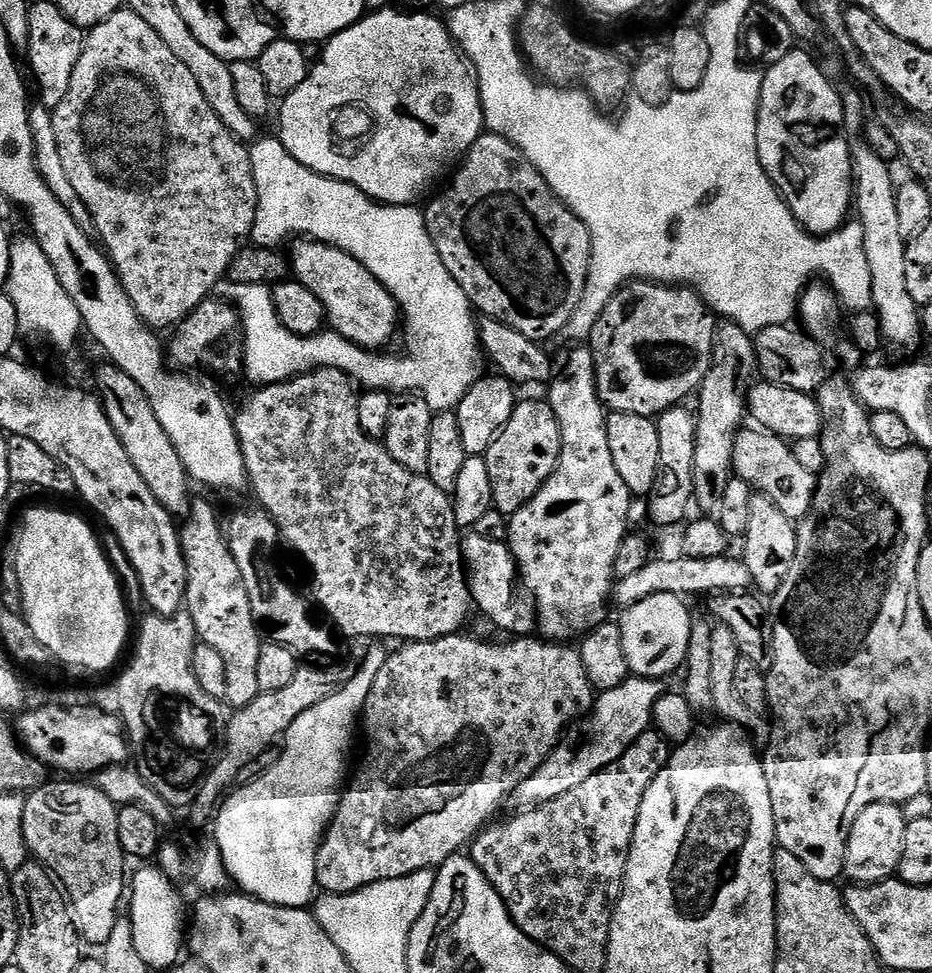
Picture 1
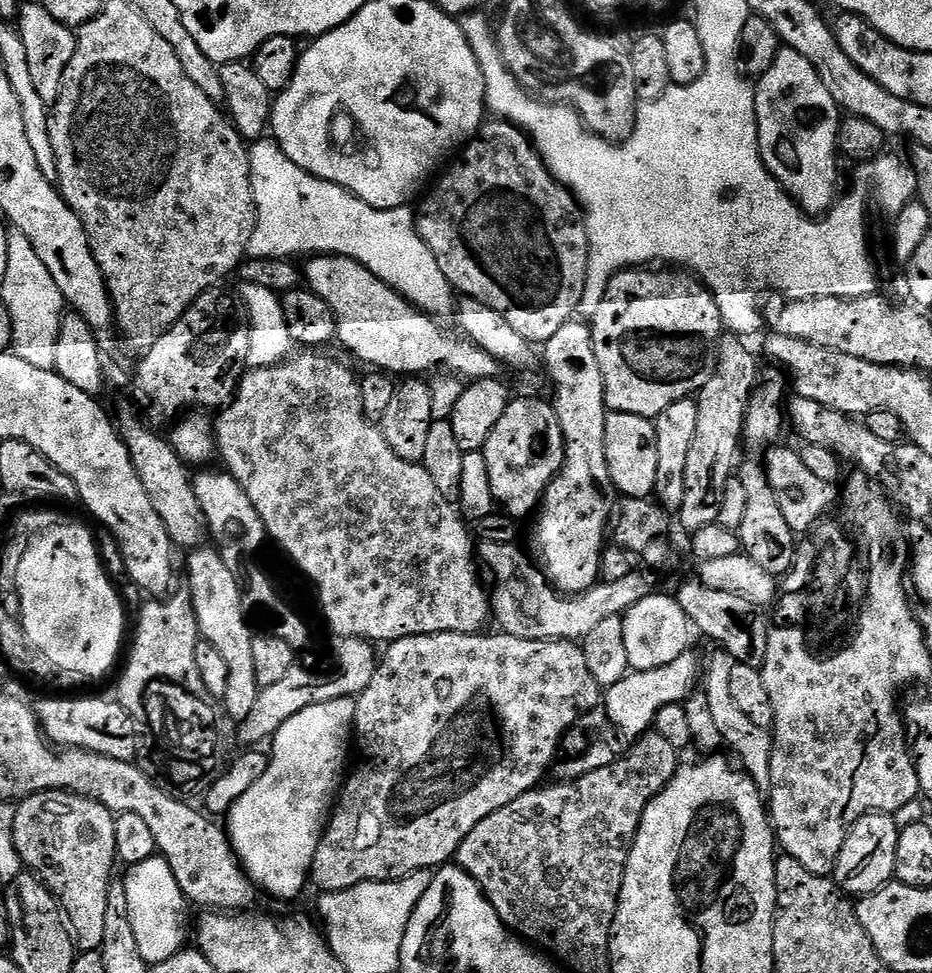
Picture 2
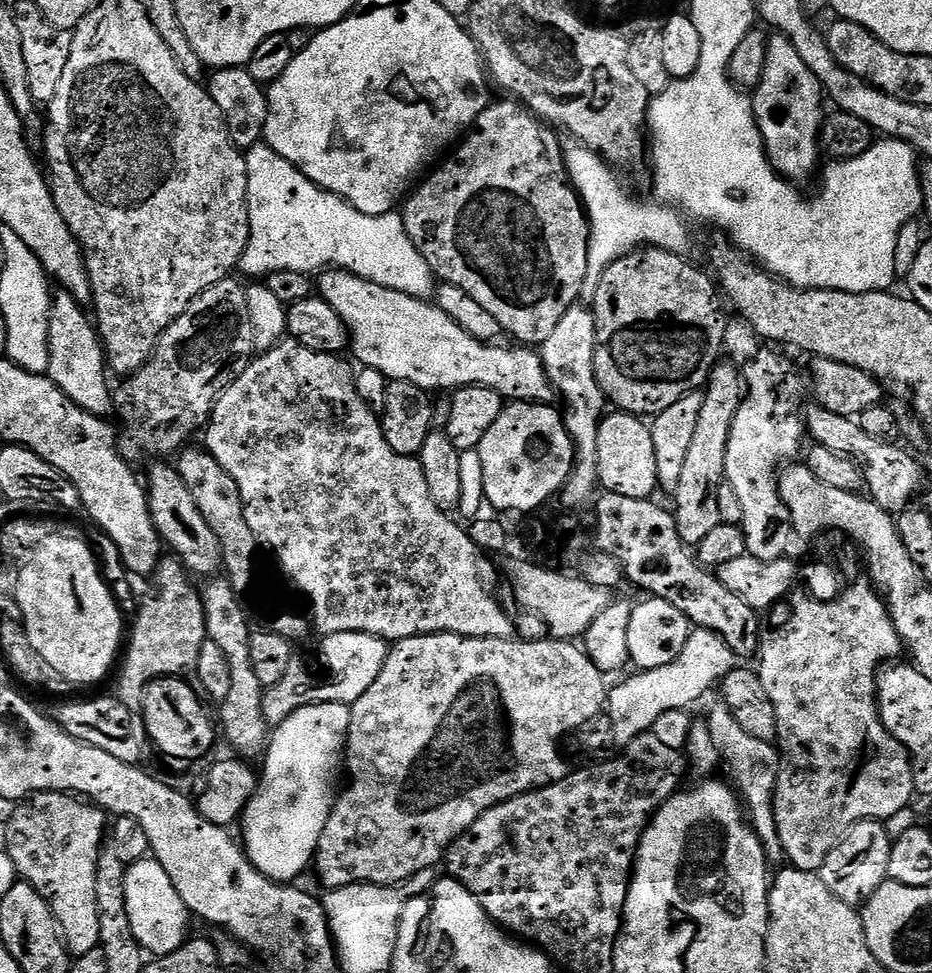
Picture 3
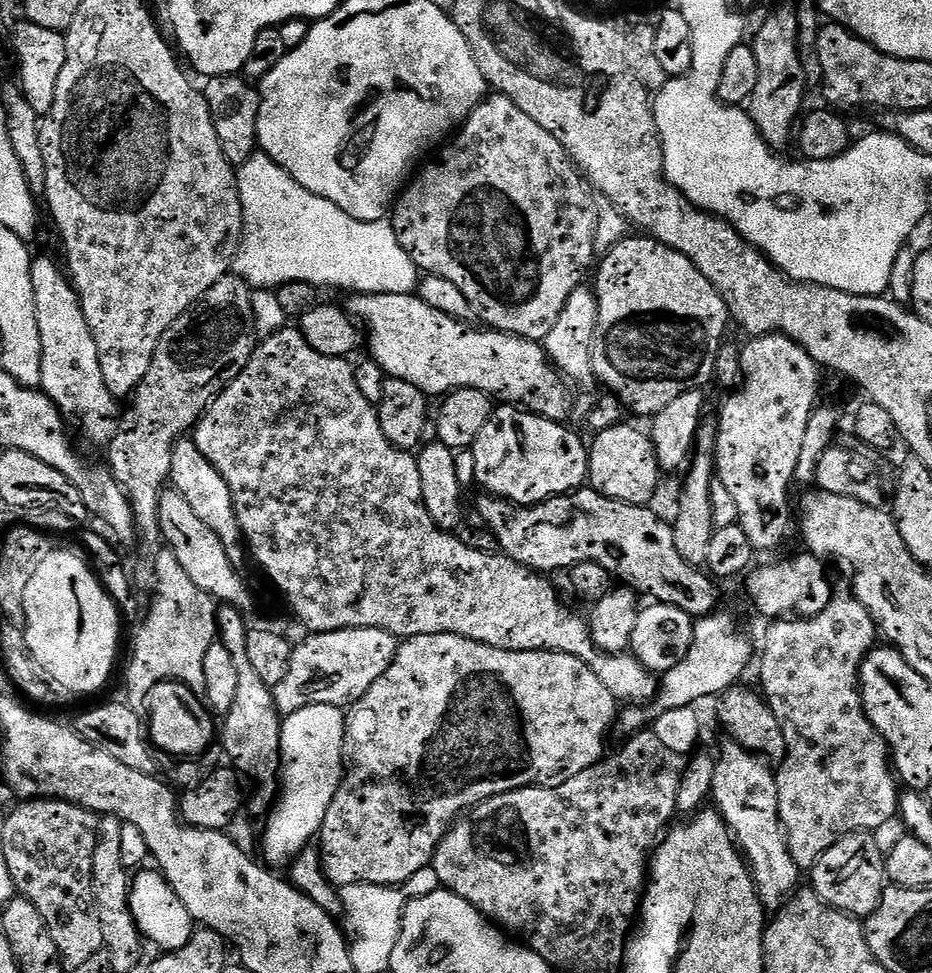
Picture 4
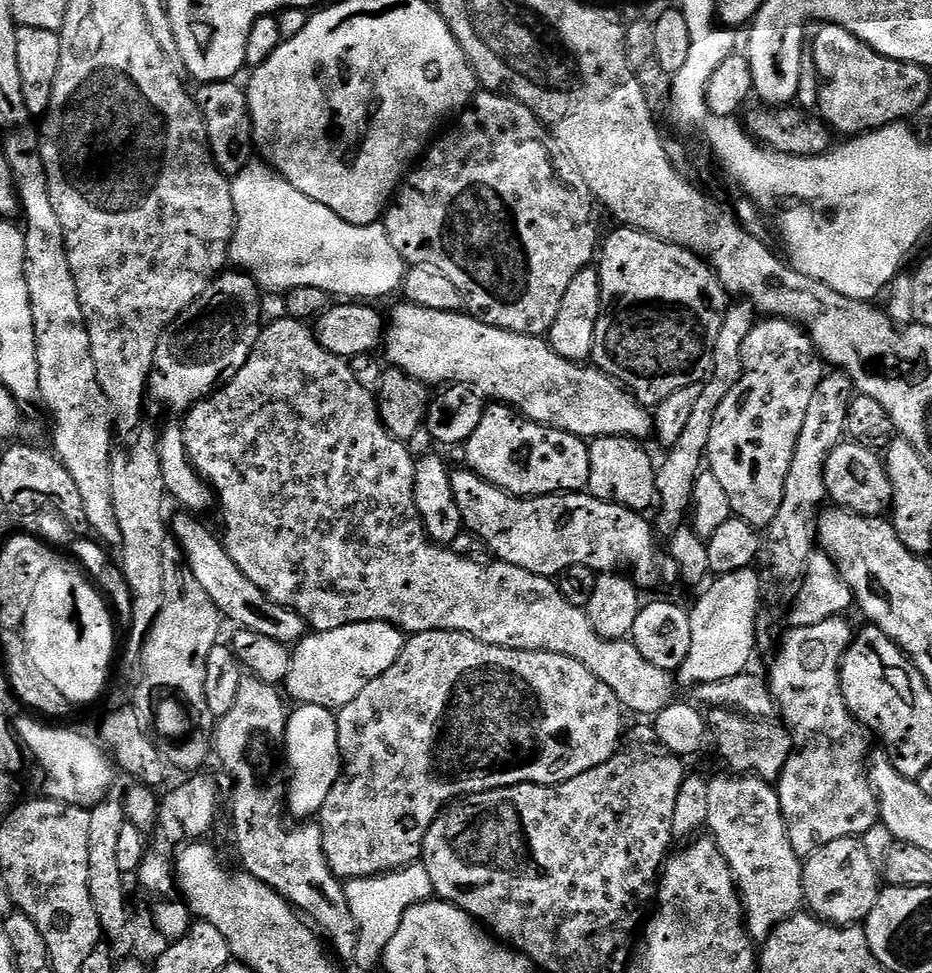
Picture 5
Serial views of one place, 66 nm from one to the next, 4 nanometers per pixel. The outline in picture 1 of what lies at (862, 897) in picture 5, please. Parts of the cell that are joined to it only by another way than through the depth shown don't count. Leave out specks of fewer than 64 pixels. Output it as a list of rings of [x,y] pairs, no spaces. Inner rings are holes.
[[[874,802],[854,818],[854,826],[850,830],[850,838],[846,842],[846,858],[844,859],[844,876],[852,884],[880,884],[884,880],[893,879],[898,873],[898,862],[902,862],[902,846],[906,839],[906,826],[909,820],[904,817],[901,805],[890,802]]]

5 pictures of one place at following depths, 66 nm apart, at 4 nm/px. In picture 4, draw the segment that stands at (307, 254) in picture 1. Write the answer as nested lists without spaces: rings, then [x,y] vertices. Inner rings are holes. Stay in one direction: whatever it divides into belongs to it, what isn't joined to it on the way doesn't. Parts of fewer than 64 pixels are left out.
[[[362,292],[347,298],[347,311],[362,322],[366,329],[366,348],[372,351],[369,352],[371,359],[382,366],[385,377],[410,382],[410,386],[418,386],[418,390],[432,398],[443,397],[456,388],[473,388],[482,390],[497,401],[536,412],[548,420],[564,422],[571,414],[572,396],[568,393],[569,385],[550,363],[547,352],[537,341],[523,340],[521,336],[511,336],[509,332],[485,330],[480,326],[471,328],[471,323],[455,320],[442,314],[442,310],[434,310],[434,306],[426,306],[426,302],[416,294]]]

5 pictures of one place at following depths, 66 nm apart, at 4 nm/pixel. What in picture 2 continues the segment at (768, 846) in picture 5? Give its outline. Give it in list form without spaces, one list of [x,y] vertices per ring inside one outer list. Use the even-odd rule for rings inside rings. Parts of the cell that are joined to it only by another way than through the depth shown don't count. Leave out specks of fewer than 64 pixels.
[[[716,650],[712,661],[709,664],[707,661],[706,671],[702,676],[702,691],[710,702],[710,711],[712,711],[714,722],[718,726],[718,731],[724,739],[724,748],[735,757],[739,767],[747,772],[753,782],[761,786],[768,786],[770,785],[772,734],[769,729],[754,726],[754,722],[750,722],[750,718],[746,718],[746,714],[742,714],[742,709],[734,702],[734,697],[730,694],[730,674],[734,671],[735,665],[736,660],[730,653]]]

